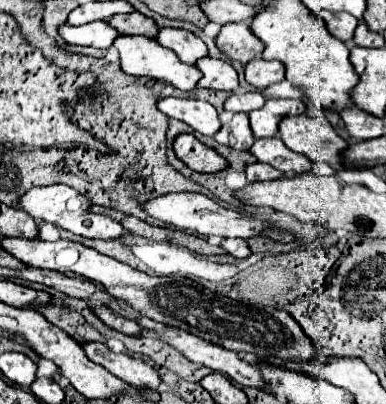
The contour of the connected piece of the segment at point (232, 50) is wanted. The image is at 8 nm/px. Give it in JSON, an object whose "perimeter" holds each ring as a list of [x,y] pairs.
{"perimeter":[[[246,22],[224,24],[216,36],[216,46],[230,58],[242,64],[248,64],[252,58],[258,58],[264,50],[264,44],[258,42]]]}

